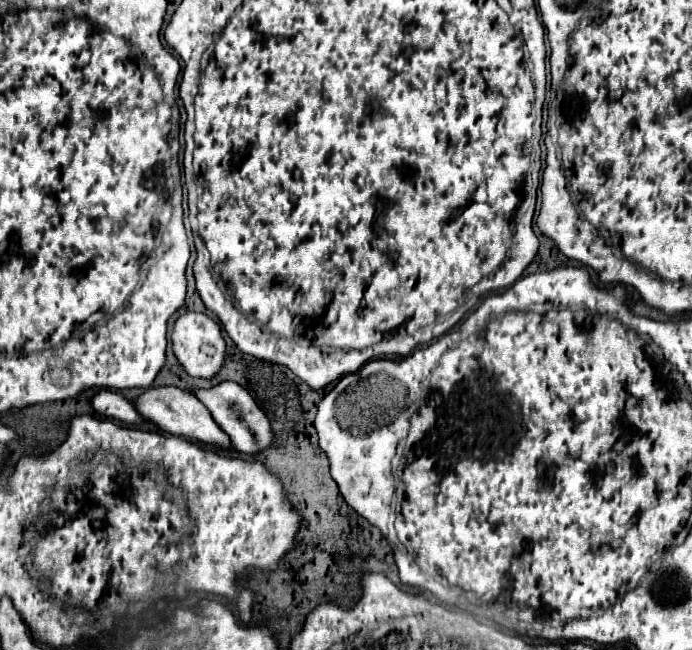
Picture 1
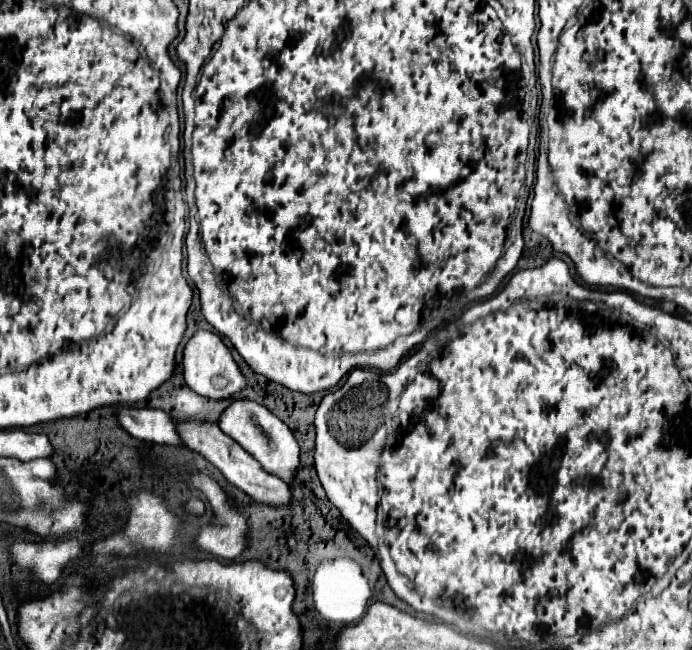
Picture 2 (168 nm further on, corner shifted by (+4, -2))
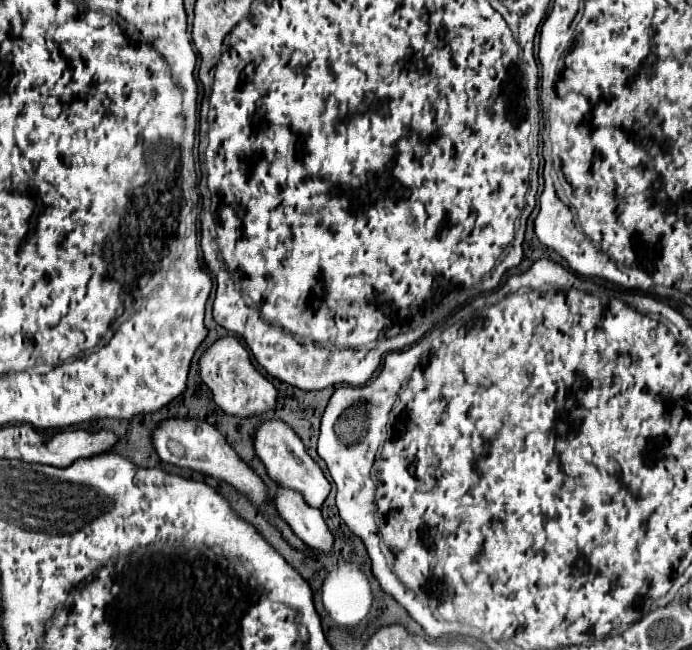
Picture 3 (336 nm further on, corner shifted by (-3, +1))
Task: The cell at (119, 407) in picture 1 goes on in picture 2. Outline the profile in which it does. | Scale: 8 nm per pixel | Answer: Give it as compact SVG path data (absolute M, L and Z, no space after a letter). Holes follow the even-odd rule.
M124 406L118 410L118 420L122 428L136 440L164 446L184 446L176 430L176 420L164 410Z

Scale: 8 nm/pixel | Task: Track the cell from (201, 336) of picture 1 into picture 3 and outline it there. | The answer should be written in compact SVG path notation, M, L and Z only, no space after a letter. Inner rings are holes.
M219 337L203 351L199 359L199 375L201 381L211 389L215 403L229 415L247 417L255 413L265 413L275 407L277 389L253 367L247 349L235 337Z

